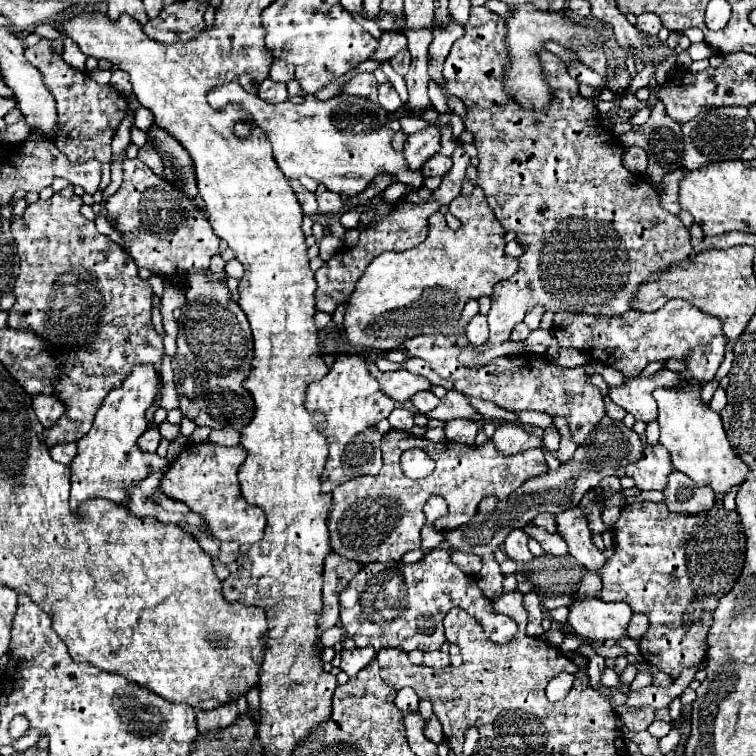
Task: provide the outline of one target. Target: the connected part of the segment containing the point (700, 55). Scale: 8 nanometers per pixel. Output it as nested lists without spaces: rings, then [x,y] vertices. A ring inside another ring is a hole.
[[[701,42],[701,44],[691,44],[687,48],[687,54],[691,56],[692,60],[703,60],[709,59],[709,56],[713,54],[713,50],[705,42]]]

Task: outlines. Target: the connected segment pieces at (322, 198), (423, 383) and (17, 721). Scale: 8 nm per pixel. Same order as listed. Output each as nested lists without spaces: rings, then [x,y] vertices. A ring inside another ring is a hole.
[[[323,186],[317,188],[315,196],[317,196],[317,204],[319,204],[319,214],[321,214],[321,216],[337,214],[337,212],[341,212],[343,206],[345,206],[345,200],[343,200],[341,194],[335,194],[335,192],[331,192],[331,190],[323,188]]]
[[[407,370],[385,372],[379,382],[381,382],[383,394],[387,394],[389,398],[399,400],[399,402],[409,400],[413,394],[417,394],[421,390],[431,390],[431,386],[433,386],[425,376],[417,376]]]
[[[15,716],[13,722],[9,724],[9,732],[11,732],[13,738],[21,738],[21,734],[27,732],[27,730],[29,730],[29,722],[23,716]]]

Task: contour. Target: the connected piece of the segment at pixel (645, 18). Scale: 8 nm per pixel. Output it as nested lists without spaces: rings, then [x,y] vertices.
[[[643,13],[641,16],[637,16],[637,24],[635,24],[643,34],[657,34],[661,24],[659,24],[659,18],[653,13]]]

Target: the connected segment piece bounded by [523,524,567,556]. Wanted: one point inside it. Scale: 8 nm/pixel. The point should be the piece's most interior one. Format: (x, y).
(553, 544)

